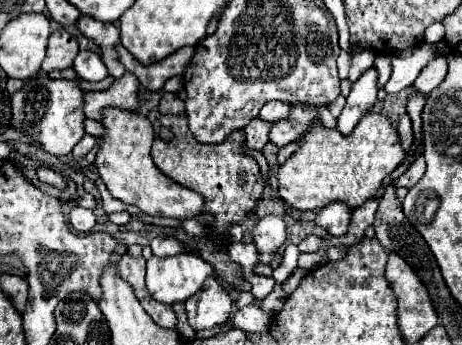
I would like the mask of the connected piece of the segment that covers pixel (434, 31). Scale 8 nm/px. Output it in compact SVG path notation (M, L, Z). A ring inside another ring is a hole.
M441 22L431 24L424 33L424 41L430 44L438 43L443 40L445 36L445 29Z

